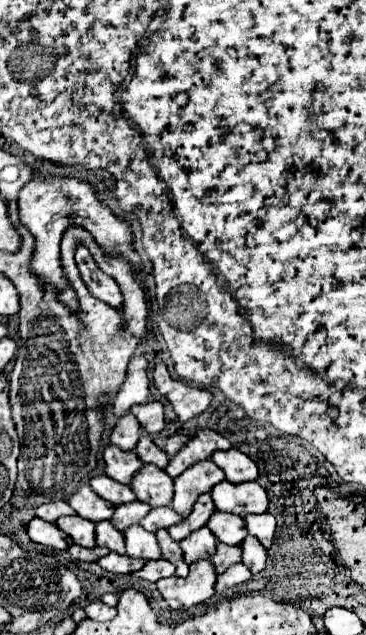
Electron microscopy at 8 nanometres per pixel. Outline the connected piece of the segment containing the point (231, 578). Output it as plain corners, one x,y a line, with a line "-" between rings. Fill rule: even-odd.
233,564
229,570
225,570
221,576
217,576
217,582
215,582
215,592
223,592
227,588
233,588
241,582
247,582
251,578
251,572
249,568
245,568
245,564

